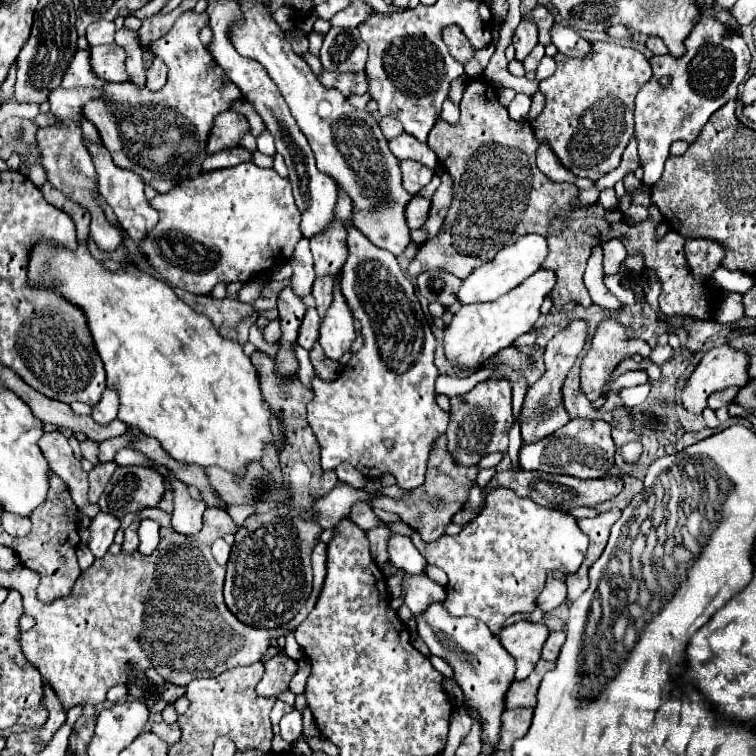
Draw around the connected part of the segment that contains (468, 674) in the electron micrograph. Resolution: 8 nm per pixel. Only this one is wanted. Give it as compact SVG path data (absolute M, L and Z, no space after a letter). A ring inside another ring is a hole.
M434 603L424 611L424 615L416 617L418 633L428 645L432 655L442 657L454 671L454 679L464 691L466 705L470 711L478 713L478 721L486 735L486 743L494 749L500 739L502 729L502 713L506 711L506 693L514 681L516 659L502 647L496 635L484 627L478 619L468 617L452 617L444 611L442 603Z

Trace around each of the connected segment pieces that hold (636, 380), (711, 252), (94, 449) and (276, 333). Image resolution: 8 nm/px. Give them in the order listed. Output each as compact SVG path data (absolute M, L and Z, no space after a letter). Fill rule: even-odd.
M646 370L628 371L619 376L610 386L610 389L605 398L618 389L630 388L637 385L645 384L649 380Z
M686 239L686 261L696 281L708 281L722 265L726 247L714 239Z
M86 439L80 443L80 449L82 455L84 455L84 459L88 459L88 461L94 463L94 465L100 463L100 459L98 459L98 443L96 443L96 441Z
M270 321L268 323L268 327L262 331L262 335L264 335L264 341L266 343L278 343L278 339L280 339L280 323L278 321Z

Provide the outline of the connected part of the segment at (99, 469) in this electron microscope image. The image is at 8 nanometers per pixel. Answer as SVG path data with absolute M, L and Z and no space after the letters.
M114 461L108 463L100 463L96 465L88 474L89 489L87 495L91 503L97 503L100 499L100 493L104 491L104 487L108 485L112 473L118 469L118 465Z

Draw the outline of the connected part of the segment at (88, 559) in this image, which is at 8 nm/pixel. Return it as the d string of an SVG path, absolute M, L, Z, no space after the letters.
M80 543L79 546L76 548L76 555L78 564L82 571L86 570L88 566L90 566L94 562L95 559L88 548L88 545L83 543Z

